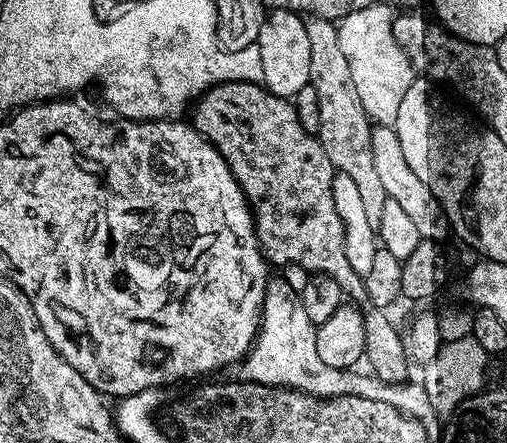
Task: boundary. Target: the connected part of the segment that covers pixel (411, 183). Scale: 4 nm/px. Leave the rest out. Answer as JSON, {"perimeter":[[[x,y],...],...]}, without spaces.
{"perimeter":[[[373,126],[371,156],[375,160],[379,181],[385,189],[385,197],[395,200],[406,210],[407,217],[415,223],[419,236],[423,240],[445,240],[445,237],[450,237],[449,219],[446,218],[431,188],[427,188],[427,184],[423,184],[423,180],[419,180],[419,176],[411,172],[411,164],[407,164],[406,158],[403,157],[403,147],[399,145],[399,136],[392,126]]]}

